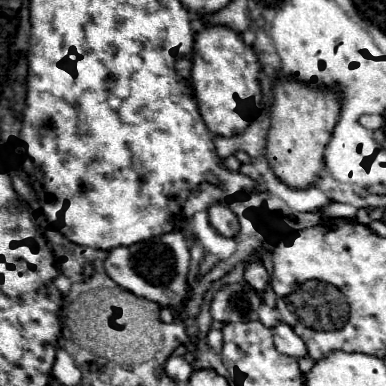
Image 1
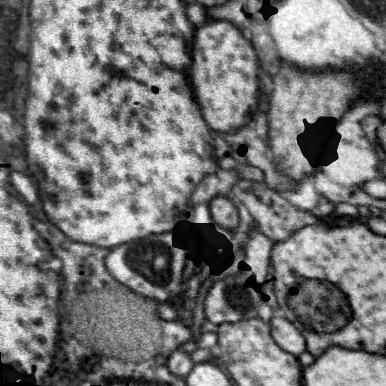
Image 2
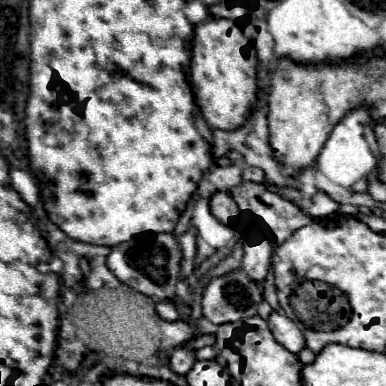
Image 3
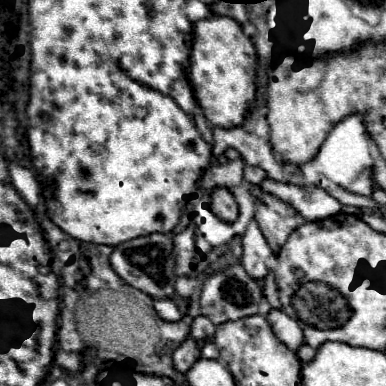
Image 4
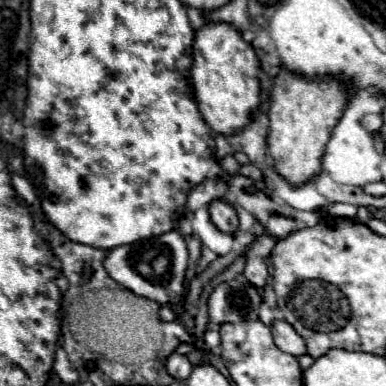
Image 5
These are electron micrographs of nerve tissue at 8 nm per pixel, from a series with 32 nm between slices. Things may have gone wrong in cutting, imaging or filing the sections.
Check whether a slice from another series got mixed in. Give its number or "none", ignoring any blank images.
none

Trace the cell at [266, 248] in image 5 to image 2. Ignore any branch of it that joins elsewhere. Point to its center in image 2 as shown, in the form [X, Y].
[257, 255]

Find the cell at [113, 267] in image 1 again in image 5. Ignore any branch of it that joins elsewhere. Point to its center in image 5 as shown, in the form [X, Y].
[156, 269]

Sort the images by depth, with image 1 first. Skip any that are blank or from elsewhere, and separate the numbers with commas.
1, 5, 2, 3, 4

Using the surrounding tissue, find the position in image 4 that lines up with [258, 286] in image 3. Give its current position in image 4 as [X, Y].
[258, 286]

